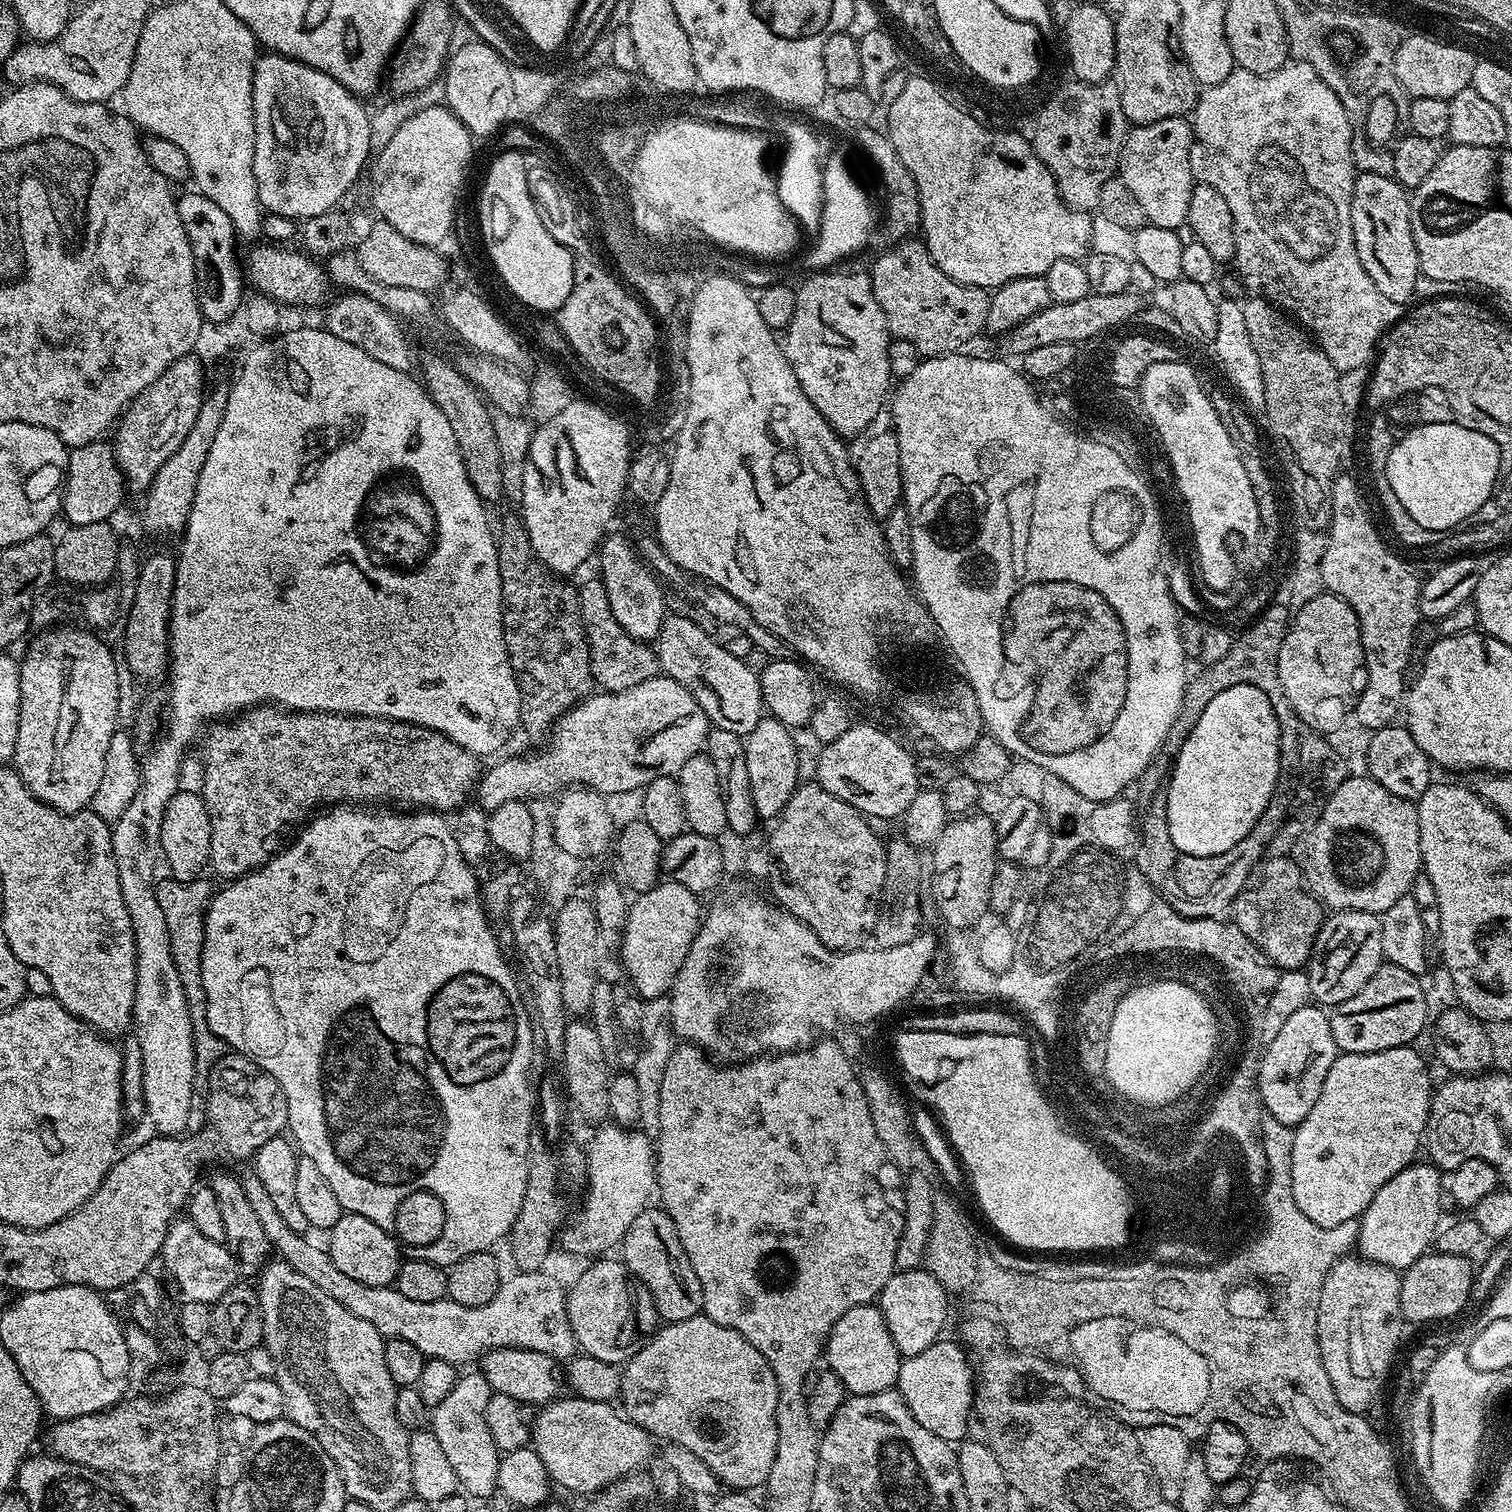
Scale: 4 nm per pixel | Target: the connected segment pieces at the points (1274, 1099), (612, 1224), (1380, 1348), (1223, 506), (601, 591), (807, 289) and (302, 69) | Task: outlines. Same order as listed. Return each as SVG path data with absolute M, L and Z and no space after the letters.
M1320 1006L1294 1010L1294 1015L1286 1018L1277 1036L1267 1041L1260 1057L1256 1085L1260 1102L1266 1104L1267 1112L1296 1125L1302 1123L1314 1102L1318 1102L1322 1082L1326 1082L1326 1074L1330 1074L1330 1066L1334 1066L1337 1055L1334 1034L1330 1034L1328 1012Z
M604 1122L599 1125L592 1145L587 1145L588 1174L586 1184L589 1184L588 1193L584 1196L584 1205L580 1213L569 1222L565 1223L558 1232L558 1244L565 1253L572 1253L579 1258L596 1258L601 1254L608 1254L612 1247L623 1241L626 1230L630 1230L630 1222L638 1218L638 1214L649 1207L651 1198L656 1188L656 1158L654 1144L651 1139L643 1136L643 1131L636 1132L631 1127L621 1127L615 1122Z
M1345 1254L1332 1265L1326 1282L1322 1282L1316 1311L1318 1350L1338 1402L1351 1412L1358 1412L1365 1400L1382 1392L1384 1379L1392 1368L1402 1325L1400 1278L1401 1273L1395 1268Z
M1177 358L1174 360L1163 360L1162 362L1154 362L1154 366L1150 366L1150 370L1146 370L1142 374L1140 383L1138 385L1138 393L1140 400L1146 402L1146 411L1152 412L1151 424L1157 427L1157 434L1162 441L1168 446L1168 452L1172 460L1176 460L1176 473L1178 473L1178 482L1184 488L1184 496L1186 500L1183 506L1186 510L1191 511L1191 525L1193 527L1193 534L1200 540L1200 561L1202 562L1202 568L1198 572L1199 578L1202 584L1209 587L1212 591L1226 591L1233 583L1238 579L1238 573L1235 570L1235 562L1231 560L1228 553L1224 553L1224 536L1228 532L1248 532L1250 526L1258 526L1256 523L1256 504L1254 498L1254 490L1252 489L1252 483L1248 474L1244 472L1242 466L1242 459L1239 458L1239 451L1235 449L1234 443L1232 443L1230 434L1227 433L1226 427L1222 424L1218 413L1211 406L1211 400L1208 397L1209 389L1204 386L1203 382L1196 377L1196 372L1188 364L1183 364L1183 359Z
M599 578L588 580L579 585L580 617L584 623L584 632L588 635L590 650L590 670L597 689L605 692L621 692L634 686L642 686L661 671L657 653L645 641L630 638L614 618L610 602L606 598L606 586Z
M817 271L808 276L810 278L804 285L796 288L794 318L783 333L782 347L798 378L798 386L802 386L806 398L818 406L818 414L830 422L832 429L841 438L863 437L873 427L871 424L875 422L880 407L883 404L885 407L890 396L890 385L894 380L888 361L890 333L882 306L878 306L878 298L874 298L871 275L867 271L836 271Z
M269 51L264 55L261 55L256 61L254 90L252 91L252 97L254 98L254 182L258 186L260 206L265 213L282 215L288 219L303 222L315 215L325 214L330 211L346 193L356 188L356 179L359 178L360 171L364 168L364 163L366 163L366 168L374 152L370 146L372 117L369 110L364 109L365 101L350 90L346 90L346 86L342 86L330 74L326 74L314 66L306 66L302 62L292 60L289 56L281 56L278 52Z

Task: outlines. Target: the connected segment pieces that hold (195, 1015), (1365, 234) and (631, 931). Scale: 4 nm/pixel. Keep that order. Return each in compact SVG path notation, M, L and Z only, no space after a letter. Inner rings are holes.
M171 878L162 879L156 885L158 906L166 914L166 930L170 930L170 954L174 954L174 967L178 969L178 978L182 981L182 990L192 1019L192 1033L196 1043L196 1071L207 1074L226 1054L226 1045L214 1030L210 1030L206 1018L206 990L202 986L202 950L204 949L204 914L210 899L210 892L200 882L185 882Z
M1359 173L1352 187L1350 222L1358 258L1374 286L1389 305L1406 303L1416 292L1416 279L1422 276L1414 246L1409 193L1391 175Z
M665 879L635 899L628 905L628 917L618 951L628 971L627 979L631 987L636 995L647 1002L671 993L672 984L678 978L678 970L682 970L682 962L686 962L686 954L702 923L701 897L686 890L686 886Z

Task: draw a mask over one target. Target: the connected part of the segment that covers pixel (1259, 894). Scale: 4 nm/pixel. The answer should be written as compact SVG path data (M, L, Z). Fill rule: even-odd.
M1272 860L1272 862L1261 861L1259 866L1248 879L1248 885L1236 896L1235 902L1230 909L1232 922L1255 945L1257 945L1268 959L1272 961L1281 971L1297 971L1301 969L1312 954L1313 942L1320 932L1324 921L1324 910L1320 902L1308 891L1301 865L1292 866L1284 860Z

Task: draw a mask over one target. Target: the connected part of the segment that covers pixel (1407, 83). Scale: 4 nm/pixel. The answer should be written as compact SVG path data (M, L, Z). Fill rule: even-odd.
M1428 35L1406 37L1396 46L1396 54L1392 61L1392 71L1397 85L1400 84L1412 98L1442 98L1452 100L1458 90L1466 90L1472 82L1477 53L1462 47L1436 41Z

